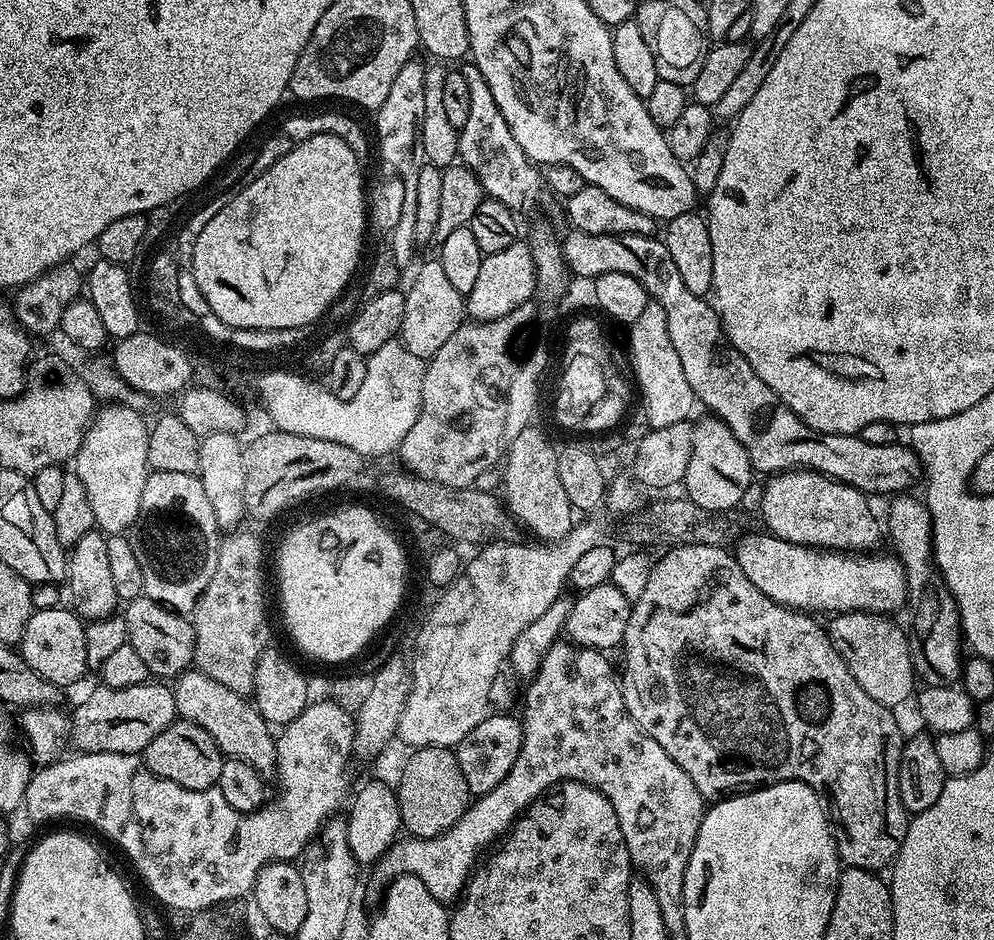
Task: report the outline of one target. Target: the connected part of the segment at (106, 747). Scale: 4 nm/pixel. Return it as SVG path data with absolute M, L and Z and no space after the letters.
M149 682L125 688L99 686L70 712L70 744L77 753L113 752L140 754L166 726L178 719L174 694L164 682Z

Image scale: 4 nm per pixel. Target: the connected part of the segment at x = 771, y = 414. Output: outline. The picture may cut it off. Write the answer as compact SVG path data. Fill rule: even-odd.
M575 230L569 233L563 238L562 247L567 271L573 277L630 274L630 278L638 278L649 301L666 310L666 330L670 330L670 342L674 342L674 351L682 361L690 390L694 390L697 401L705 404L711 415L730 426L730 434L742 442L757 473L821 472L831 480L854 486L869 497L892 498L907 493L911 484L921 483L924 465L911 447L897 443L874 446L858 434L826 434L806 426L806 422L802 422L802 418L798 418L798 414L794 414L794 410L790 410L790 406L786 406L782 398L754 374L754 366L750 366L726 338L715 307L705 297L686 290L663 239L655 235L586 234Z

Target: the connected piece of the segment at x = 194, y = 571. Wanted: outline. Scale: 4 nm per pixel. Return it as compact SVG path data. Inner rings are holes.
M149 471L130 539L138 566L142 566L144 595L171 611L191 613L202 590L206 590L210 578L214 578L222 539L222 529L214 518L214 506L210 506L206 490L202 490L199 475Z

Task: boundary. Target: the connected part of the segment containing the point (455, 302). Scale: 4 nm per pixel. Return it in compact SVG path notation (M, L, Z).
M439 259L428 260L416 272L412 285L404 292L406 310L402 314L399 341L418 358L426 362L432 359L444 343L450 339L450 334L458 330L466 320L466 296L447 280L442 271Z

